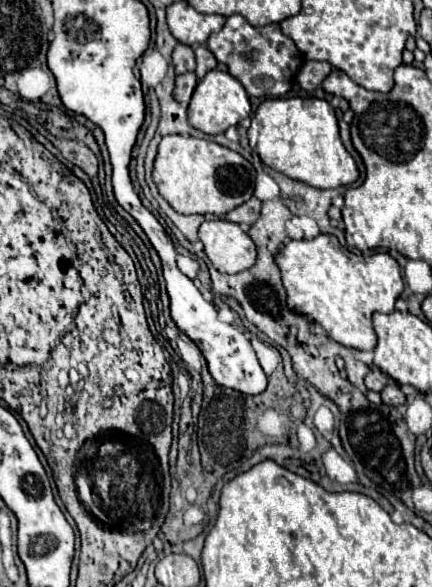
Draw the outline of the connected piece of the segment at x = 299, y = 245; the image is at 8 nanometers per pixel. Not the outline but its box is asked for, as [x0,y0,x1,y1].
[275,234,403,350]

